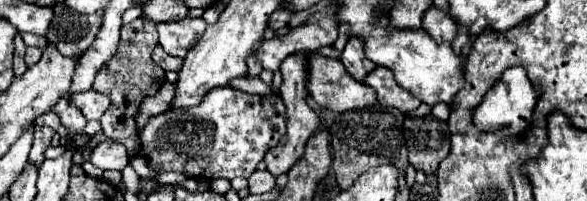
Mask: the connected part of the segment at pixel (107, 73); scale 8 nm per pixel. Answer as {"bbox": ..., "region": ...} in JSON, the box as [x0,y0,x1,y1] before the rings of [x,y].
{"bbox":[94,19,166,141],"region":[[[136,19],[124,25],[118,53],[106,63],[106,67],[102,67],[102,71],[98,71],[94,79],[94,91],[108,95],[112,101],[108,111],[100,119],[102,133],[112,141],[124,141],[126,137],[138,133],[134,115],[140,111],[142,99],[148,95],[156,95],[156,91],[166,81],[164,71],[152,61],[152,51],[156,45],[158,45],[156,23],[144,23],[142,19]]]}

